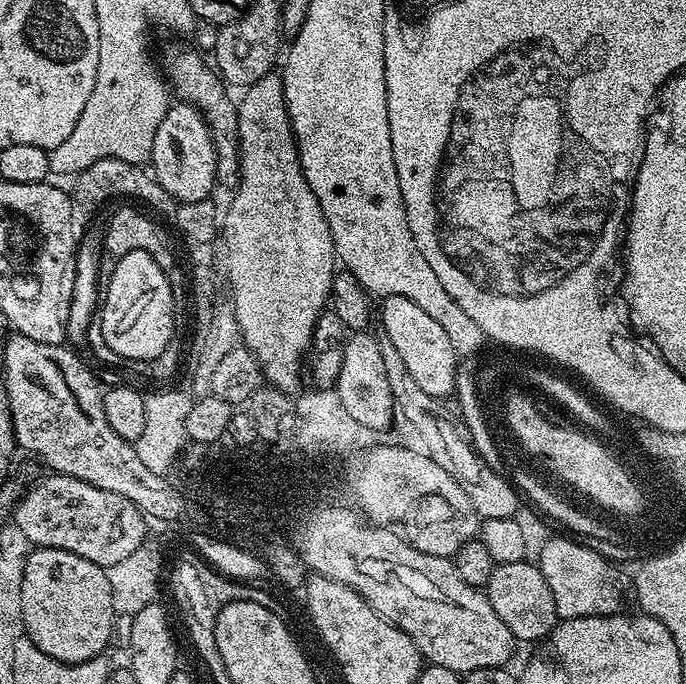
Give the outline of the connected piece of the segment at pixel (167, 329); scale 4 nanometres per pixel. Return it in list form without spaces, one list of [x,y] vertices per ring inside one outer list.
[[[130,250],[118,262],[114,274],[110,276],[110,284],[102,292],[102,307],[98,312],[98,325],[105,336],[106,345],[120,356],[121,361],[139,362],[158,358],[174,337],[172,331],[172,284],[169,273],[164,272],[157,262],[146,254],[146,250]]]

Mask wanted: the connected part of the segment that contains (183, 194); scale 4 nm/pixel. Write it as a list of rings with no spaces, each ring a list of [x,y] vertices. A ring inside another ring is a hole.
[[[176,102],[169,107],[158,126],[158,134],[154,134],[150,168],[156,181],[178,202],[198,202],[213,195],[212,188],[217,183],[212,136],[204,115],[194,105]]]

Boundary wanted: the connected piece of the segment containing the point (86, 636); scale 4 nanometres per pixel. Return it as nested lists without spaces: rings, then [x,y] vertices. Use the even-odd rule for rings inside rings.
[[[33,547],[24,561],[20,597],[24,611],[23,631],[27,639],[34,641],[42,654],[50,654],[50,658],[67,664],[81,664],[101,655],[113,639],[114,609],[108,573],[78,554],[70,554],[70,550]]]

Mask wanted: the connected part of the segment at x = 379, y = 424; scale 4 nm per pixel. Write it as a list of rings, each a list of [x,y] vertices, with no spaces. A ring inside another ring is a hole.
[[[371,331],[352,332],[344,342],[342,354],[342,370],[338,374],[334,385],[334,393],[340,399],[339,411],[350,414],[362,428],[369,428],[377,434],[383,433],[392,423],[392,400],[389,387],[389,379],[386,378],[385,363],[382,362],[381,351],[377,337]]]

